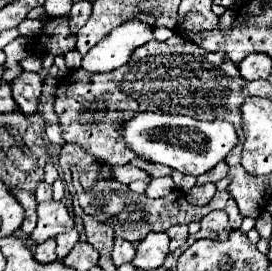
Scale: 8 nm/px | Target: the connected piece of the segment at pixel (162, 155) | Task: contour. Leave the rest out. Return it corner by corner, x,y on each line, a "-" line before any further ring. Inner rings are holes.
139,112
119,122
119,128
123,132
127,148
131,148
137,156
145,156
149,162
159,162
191,176
201,176
215,168
215,164
225,160
225,156
237,144
237,132
231,122
225,120
203,122
181,114

